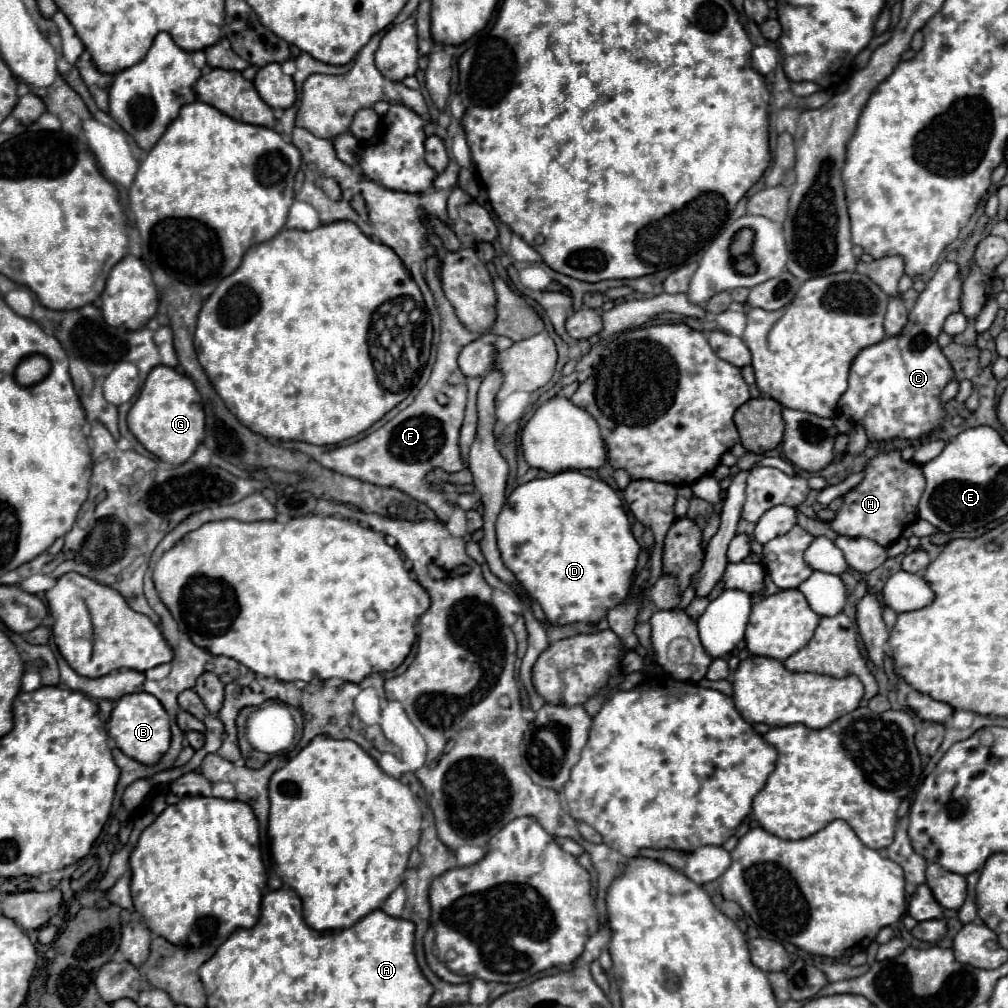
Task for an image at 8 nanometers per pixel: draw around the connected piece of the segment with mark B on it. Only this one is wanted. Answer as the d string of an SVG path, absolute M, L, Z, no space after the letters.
M138 691L138 693L130 693L130 695L124 695L122 699L118 699L114 703L110 721L106 725L108 725L110 737L116 741L116 747L124 755L132 757L138 763L146 763L148 767L158 763L158 759L162 759L162 755L170 747L172 733L170 733L168 713L164 711L162 703L150 693Z

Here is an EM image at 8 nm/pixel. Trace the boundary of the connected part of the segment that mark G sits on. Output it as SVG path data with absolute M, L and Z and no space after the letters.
M158 365L150 371L138 399L128 413L128 427L152 455L170 465L182 465L204 441L204 417L202 397L194 383L176 369Z

